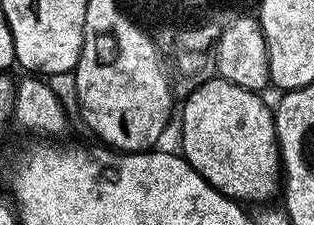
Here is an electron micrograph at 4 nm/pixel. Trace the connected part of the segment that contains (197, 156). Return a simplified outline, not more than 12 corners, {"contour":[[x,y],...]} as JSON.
{"contour":[[218,75],[181,109],[180,156],[225,197],[276,168],[274,110]]}

